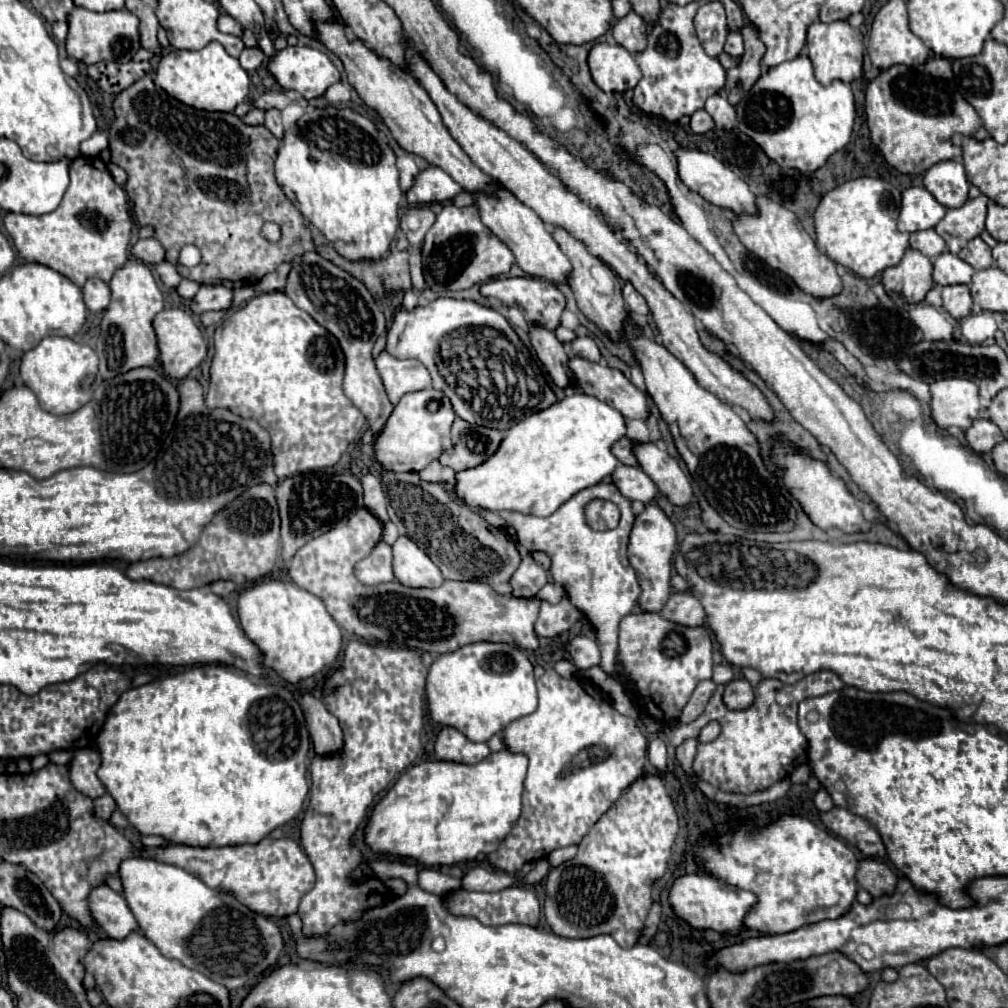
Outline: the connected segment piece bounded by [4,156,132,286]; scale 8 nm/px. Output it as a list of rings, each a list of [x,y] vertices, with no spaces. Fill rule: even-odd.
[[[80,156],[70,164],[70,186],[64,194],[60,206],[44,216],[26,216],[26,214],[6,214],[4,228],[14,240],[18,254],[26,262],[44,264],[62,276],[70,278],[74,284],[84,286],[88,278],[102,278],[106,282],[112,280],[114,272],[128,262],[128,242],[130,242],[130,214],[128,214],[128,200],[122,186],[118,186],[108,172],[108,166],[98,156]]]

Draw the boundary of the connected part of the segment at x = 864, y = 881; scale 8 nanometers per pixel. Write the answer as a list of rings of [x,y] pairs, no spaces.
[[[866,858],[858,866],[858,884],[866,892],[870,892],[872,898],[894,894],[896,882],[898,882],[898,876],[886,862]]]

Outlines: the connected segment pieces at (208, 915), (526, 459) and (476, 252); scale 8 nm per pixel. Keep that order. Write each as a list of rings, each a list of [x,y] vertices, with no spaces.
[[[124,860],[120,868],[120,880],[124,884],[124,896],[130,904],[134,916],[138,916],[138,924],[142,924],[144,936],[156,944],[156,948],[170,960],[182,962],[186,968],[198,970],[210,980],[218,980],[226,984],[226,988],[236,990],[244,984],[252,982],[252,978],[266,972],[276,964],[284,942],[278,926],[262,914],[250,912],[244,904],[240,904],[234,896],[208,888],[202,880],[188,874],[182,868],[162,864],[156,860]]]
[[[576,392],[510,428],[498,452],[482,468],[458,472],[456,494],[466,504],[492,512],[516,510],[550,516],[576,492],[612,476],[620,464],[612,454],[612,446],[624,436],[626,418],[618,410],[584,392]]]
[[[446,204],[444,210],[438,214],[434,226],[426,234],[422,264],[428,288],[436,294],[442,294],[466,290],[498,274],[506,274],[514,264],[514,254],[480,222],[478,210],[474,206],[458,208],[454,204]]]

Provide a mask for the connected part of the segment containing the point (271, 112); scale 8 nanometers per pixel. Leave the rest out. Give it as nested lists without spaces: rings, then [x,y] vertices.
[[[268,108],[266,110],[266,122],[264,126],[276,136],[276,138],[282,138],[284,134],[284,128],[282,128],[282,114],[278,108]]]

